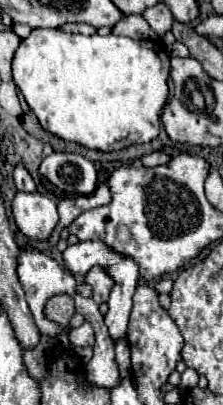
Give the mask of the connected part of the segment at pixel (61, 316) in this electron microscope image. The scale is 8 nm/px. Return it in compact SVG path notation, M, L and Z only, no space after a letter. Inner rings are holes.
M56 294L46 302L44 314L48 320L52 320L64 328L74 314L74 300L68 294Z

